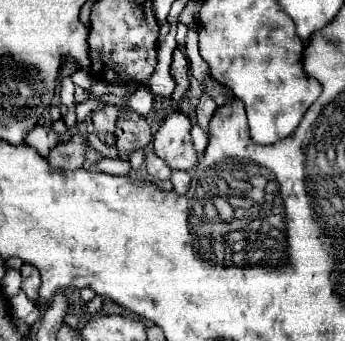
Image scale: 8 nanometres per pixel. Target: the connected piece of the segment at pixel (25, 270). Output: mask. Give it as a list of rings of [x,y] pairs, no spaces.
[[[24,263],[20,267],[22,273],[22,291],[28,295],[30,301],[38,301],[38,287],[40,287],[40,271],[34,265]]]

